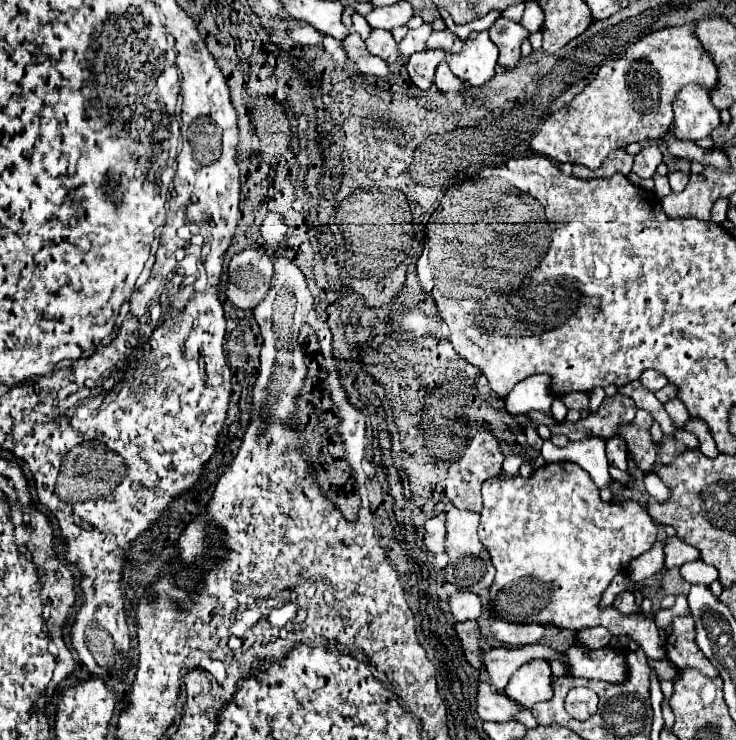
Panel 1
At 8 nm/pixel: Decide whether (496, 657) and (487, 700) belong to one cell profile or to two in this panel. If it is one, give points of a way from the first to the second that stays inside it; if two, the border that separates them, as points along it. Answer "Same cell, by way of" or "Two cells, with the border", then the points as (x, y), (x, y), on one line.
Two cells, with the border (487, 679), (490, 681), (490, 683), (492, 683), (493, 688), (495, 688), (496, 691), (504, 693)

